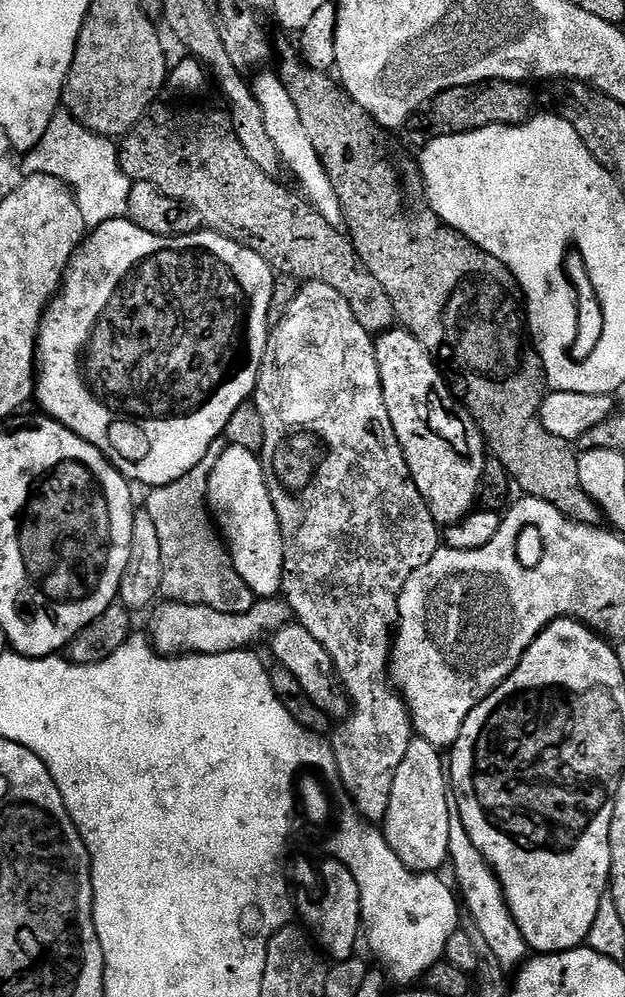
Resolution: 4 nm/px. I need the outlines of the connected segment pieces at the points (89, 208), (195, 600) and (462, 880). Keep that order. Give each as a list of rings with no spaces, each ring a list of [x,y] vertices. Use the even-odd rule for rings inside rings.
[[[67,114],[53,115],[44,136],[23,160],[28,176],[53,176],[68,185],[85,225],[95,226],[108,220],[119,220],[128,211],[128,195],[133,181],[120,168],[117,145],[109,137],[83,128]]]
[[[201,462],[196,467],[191,468],[182,478],[178,478],[161,488],[151,489],[147,493],[149,495],[148,520],[152,523],[153,530],[151,529],[151,531],[154,533],[154,539],[160,551],[158,592],[165,601],[173,604],[206,606],[210,610],[218,610],[222,614],[249,612],[252,609],[254,597],[244,587],[244,583],[240,581],[239,576],[236,575],[236,571],[232,569],[225,545],[218,539],[217,533],[210,523],[210,513],[206,507],[209,471],[209,465]]]
[[[462,830],[453,831],[448,838],[448,850],[450,853],[450,868],[456,871],[456,880],[464,891],[464,900],[488,943],[491,955],[502,962],[506,969],[512,970],[524,963],[530,949],[525,943],[516,925],[512,922],[507,905],[504,903],[503,893],[500,891],[500,882],[496,879],[495,872],[488,867],[484,857],[470,842],[468,835]]]

